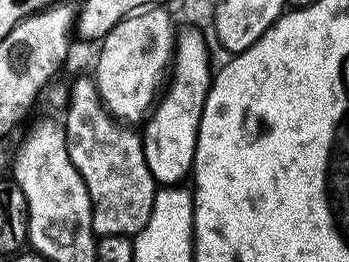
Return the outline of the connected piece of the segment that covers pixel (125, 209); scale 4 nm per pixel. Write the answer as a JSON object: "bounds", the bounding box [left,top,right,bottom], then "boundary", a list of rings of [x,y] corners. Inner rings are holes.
{"bounds":[63,75,159,236],"boundary":[[[92,75],[69,84],[69,107],[63,112],[67,154],[79,170],[93,207],[93,235],[132,236],[147,226],[159,187],[144,158],[142,137],[128,123],[110,115],[101,102]]]}

